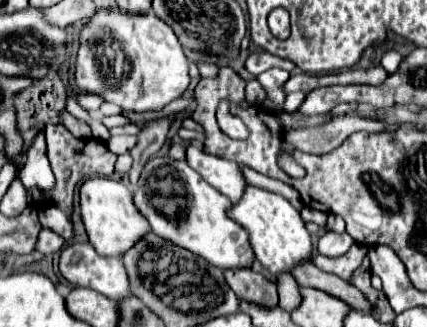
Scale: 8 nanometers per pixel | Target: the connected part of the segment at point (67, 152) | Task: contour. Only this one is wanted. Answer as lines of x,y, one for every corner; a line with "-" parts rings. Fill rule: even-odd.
51,124
45,128
45,138
47,138
47,158
51,162
51,170
55,174
55,186
49,190
43,190
43,206
55,206
65,212
73,212
73,188
77,182
93,176
111,176
113,174
113,164
115,164
115,154
107,148
103,140
89,138
81,140
75,138
65,126
61,124

